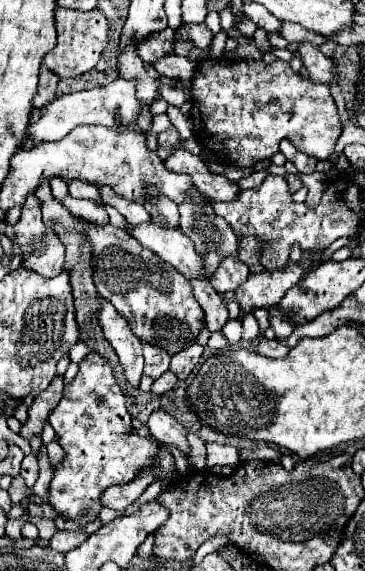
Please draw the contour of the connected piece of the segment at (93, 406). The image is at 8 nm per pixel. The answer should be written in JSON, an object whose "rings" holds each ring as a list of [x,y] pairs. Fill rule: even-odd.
{"rings":[[[89,353],[79,363],[75,381],[65,387],[59,405],[49,415],[57,441],[65,449],[65,459],[55,467],[49,497],[49,503],[59,515],[79,521],[81,525],[93,521],[101,509],[99,495],[109,485],[133,481],[145,467],[149,467],[149,463],[153,463],[153,459],[159,459],[161,443],[151,435],[130,434],[131,421],[125,395],[113,377],[111,365],[97,353]],[[89,389],[101,391],[93,391],[89,397]]]}

